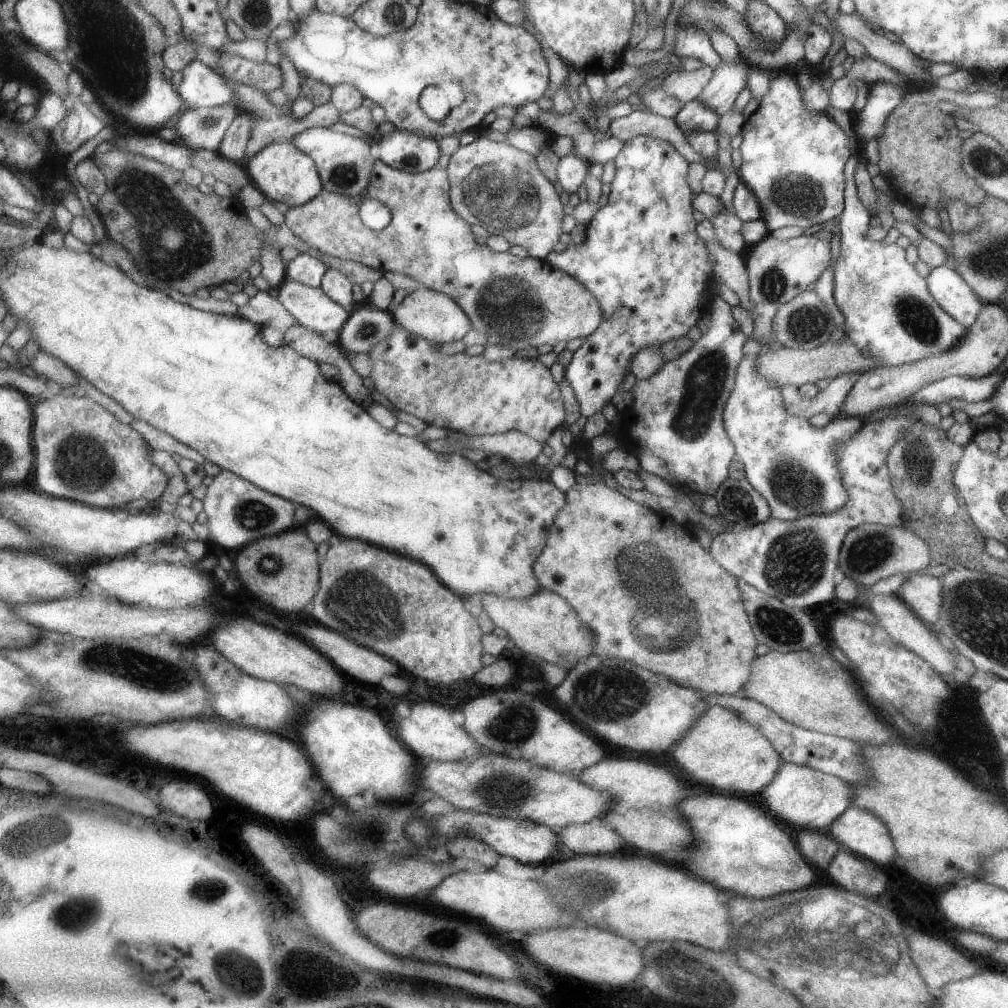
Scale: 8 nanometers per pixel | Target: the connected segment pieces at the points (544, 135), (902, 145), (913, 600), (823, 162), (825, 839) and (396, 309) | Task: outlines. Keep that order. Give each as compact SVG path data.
M529 126L528 128L511 128L505 133L507 139L505 142L533 154L535 158L543 154L543 150L547 150L547 146L554 140L554 135L539 126Z
M913 102L895 106L885 118L881 136L876 141L879 171L890 185L894 199L917 210L945 209L949 200L961 200L972 208L979 206L985 193L961 167L961 142L951 116L936 106Z
M912 573L902 584L898 597L925 624L936 626L942 603L942 582L939 577Z
M774 72L768 85L768 91L741 128L742 142L737 149L741 155L741 166L736 171L740 182L755 196L761 219L769 232L791 226L806 229L833 220L841 215L844 208L843 166L851 155L853 144L827 113L809 114L805 110L801 90L793 74Z
M800 830L795 832L798 851L802 857L813 867L827 870L829 863L833 860L835 853L841 848L827 831Z
M425 286L410 292L402 302L391 306L391 312L399 325L428 338L437 346L463 340L474 328L470 316L451 296Z

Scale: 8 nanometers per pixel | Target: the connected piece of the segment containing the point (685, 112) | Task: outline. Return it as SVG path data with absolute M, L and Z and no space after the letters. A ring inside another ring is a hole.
M698 99L685 103L673 120L683 133L687 130L714 132L718 124L717 114L709 110L705 104L701 104Z

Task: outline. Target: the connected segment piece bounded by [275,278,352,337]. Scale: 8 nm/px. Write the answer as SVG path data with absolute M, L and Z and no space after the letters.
M289 278L275 292L275 295L281 299L289 312L300 320L301 324L324 336L331 335L335 337L337 333L343 330L352 315L349 311L347 312L342 304L335 302L335 299L332 299L322 287L310 287Z

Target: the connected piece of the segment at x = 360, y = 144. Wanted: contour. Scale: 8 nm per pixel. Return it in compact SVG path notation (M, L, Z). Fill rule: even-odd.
M315 127L292 138L295 146L317 163L324 188L340 195L361 198L369 188L377 159L375 148L365 139L345 133L340 127Z

